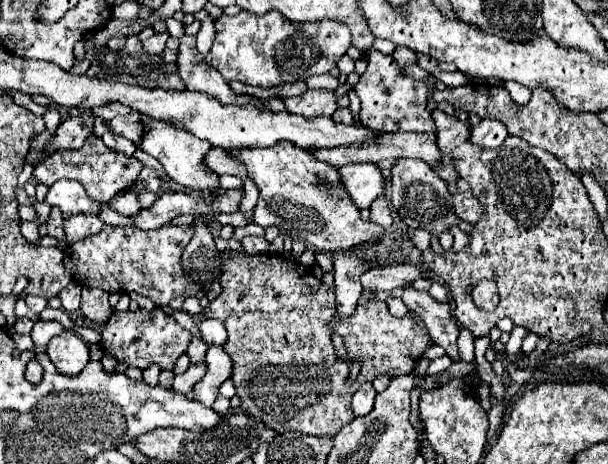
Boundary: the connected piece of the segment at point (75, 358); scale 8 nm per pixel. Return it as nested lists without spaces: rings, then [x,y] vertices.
[[[64,331],[62,335],[52,337],[46,347],[46,353],[56,365],[56,369],[64,375],[80,373],[90,359],[86,341],[72,331]]]

